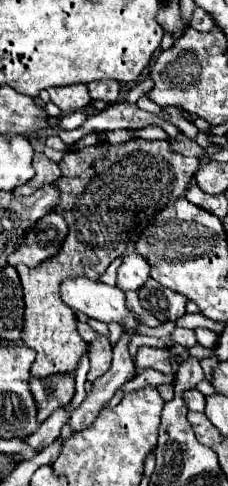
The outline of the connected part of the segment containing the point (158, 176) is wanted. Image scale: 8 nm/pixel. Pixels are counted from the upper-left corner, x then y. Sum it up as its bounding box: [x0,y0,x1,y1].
[16,138,198,378]

